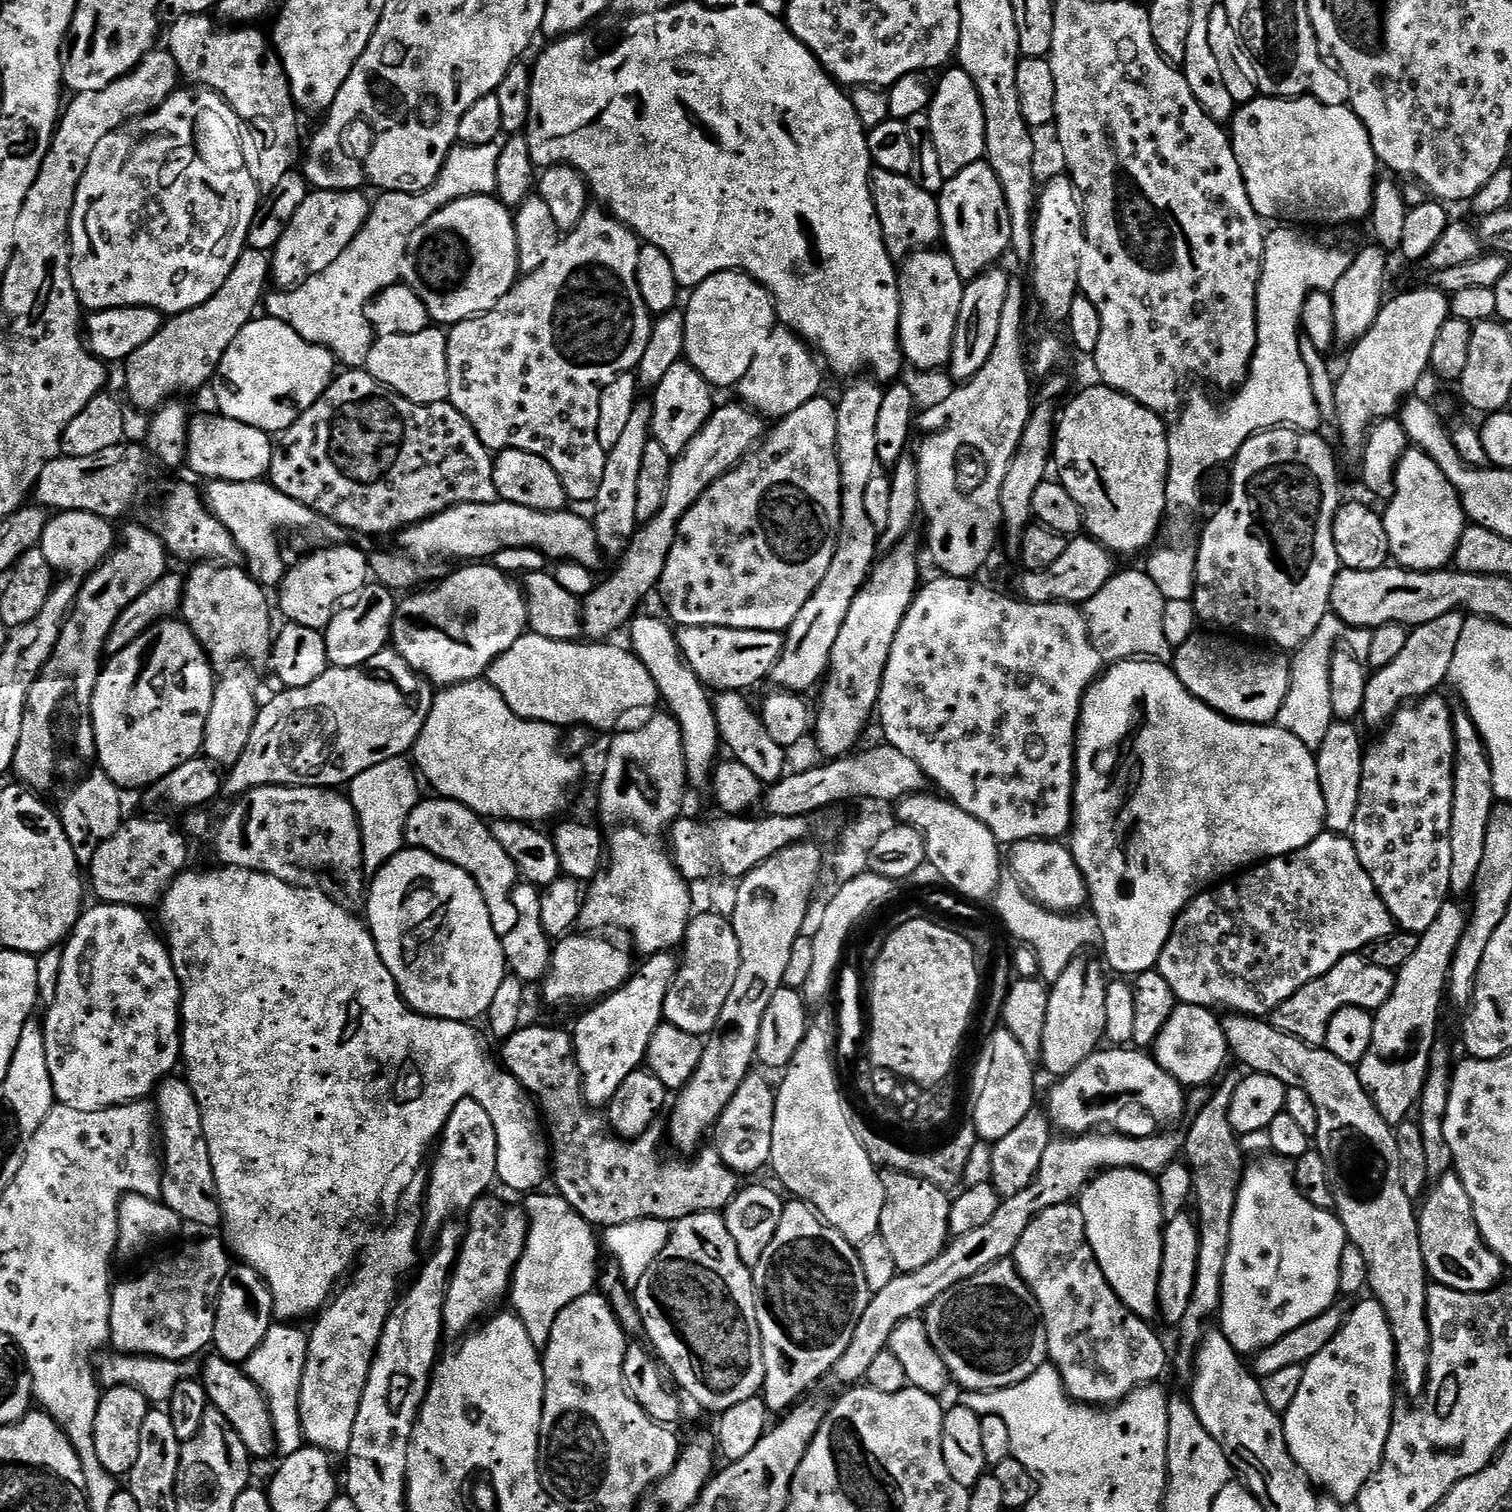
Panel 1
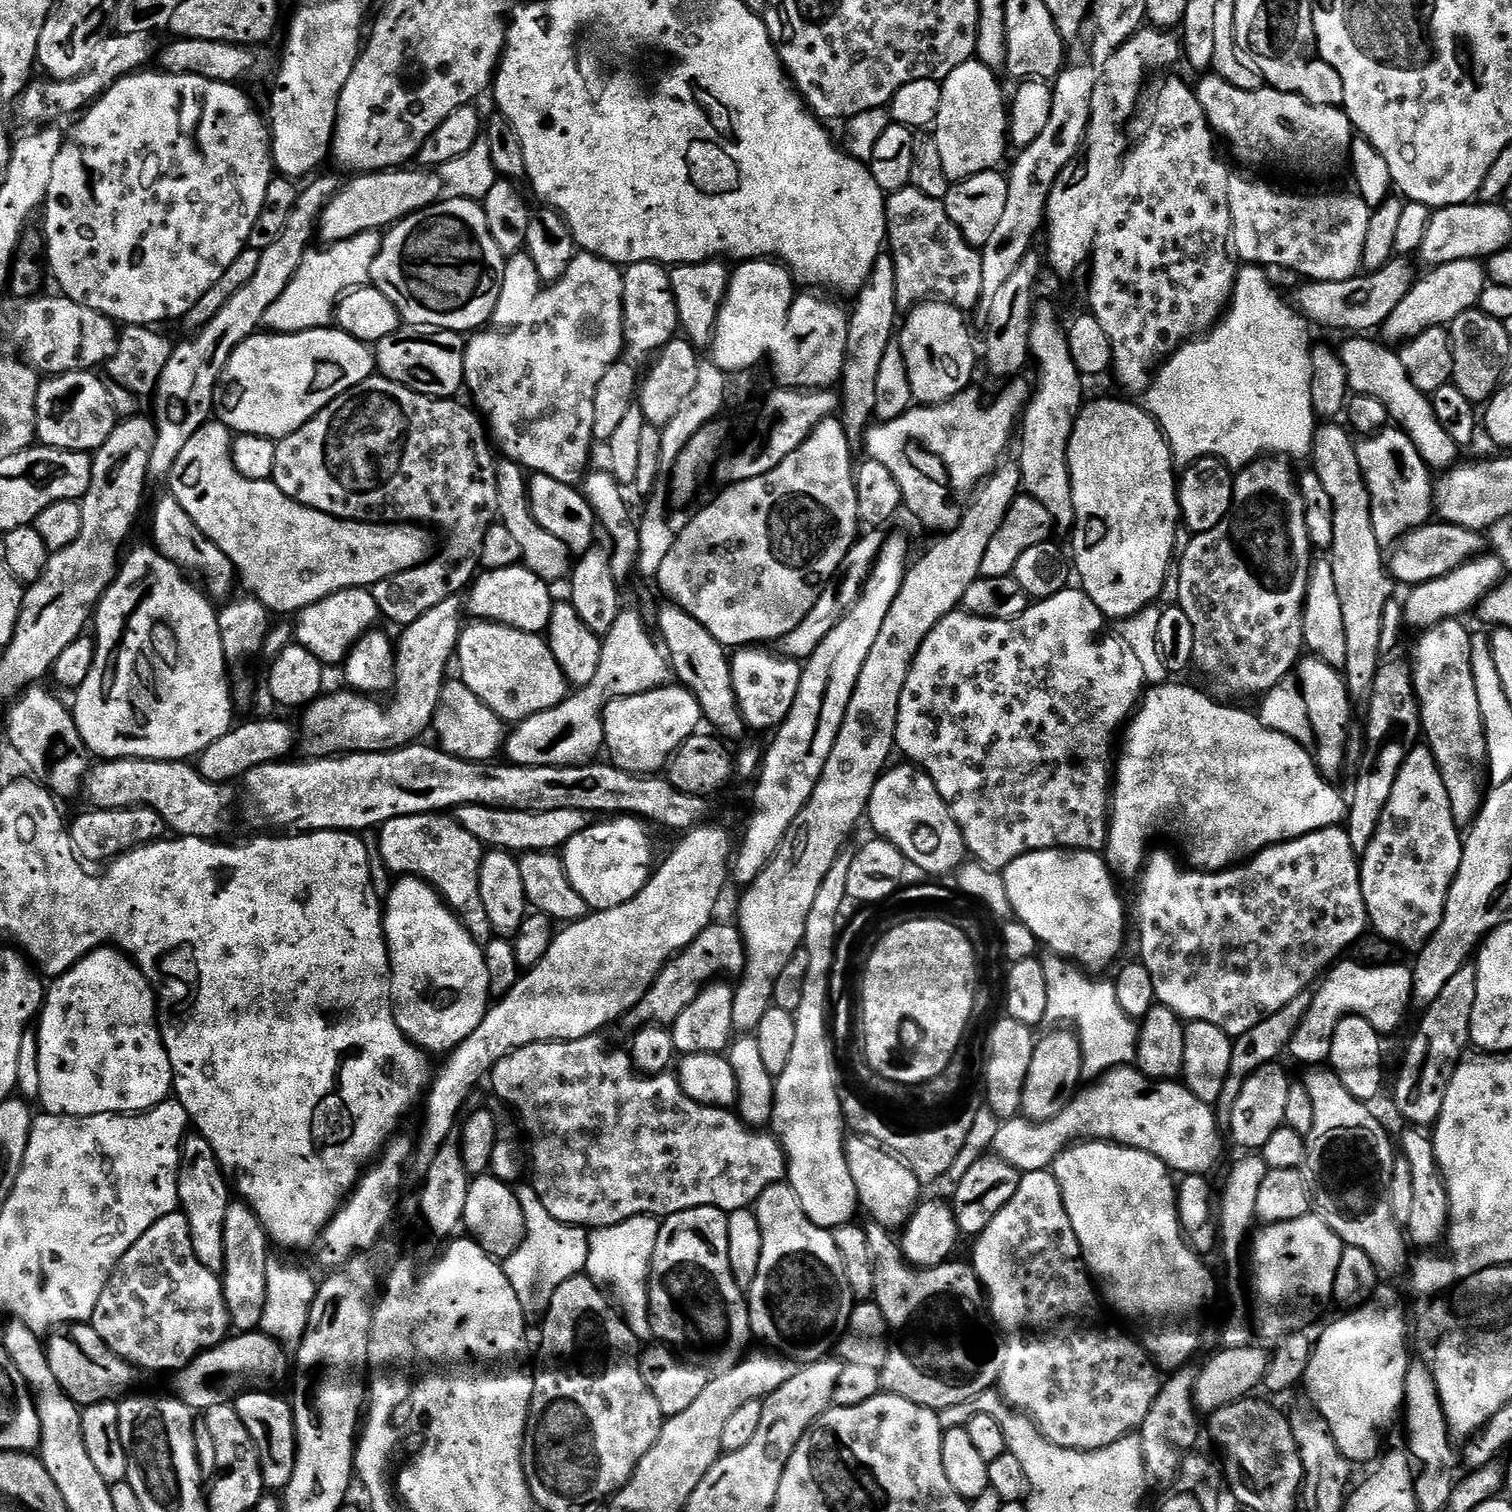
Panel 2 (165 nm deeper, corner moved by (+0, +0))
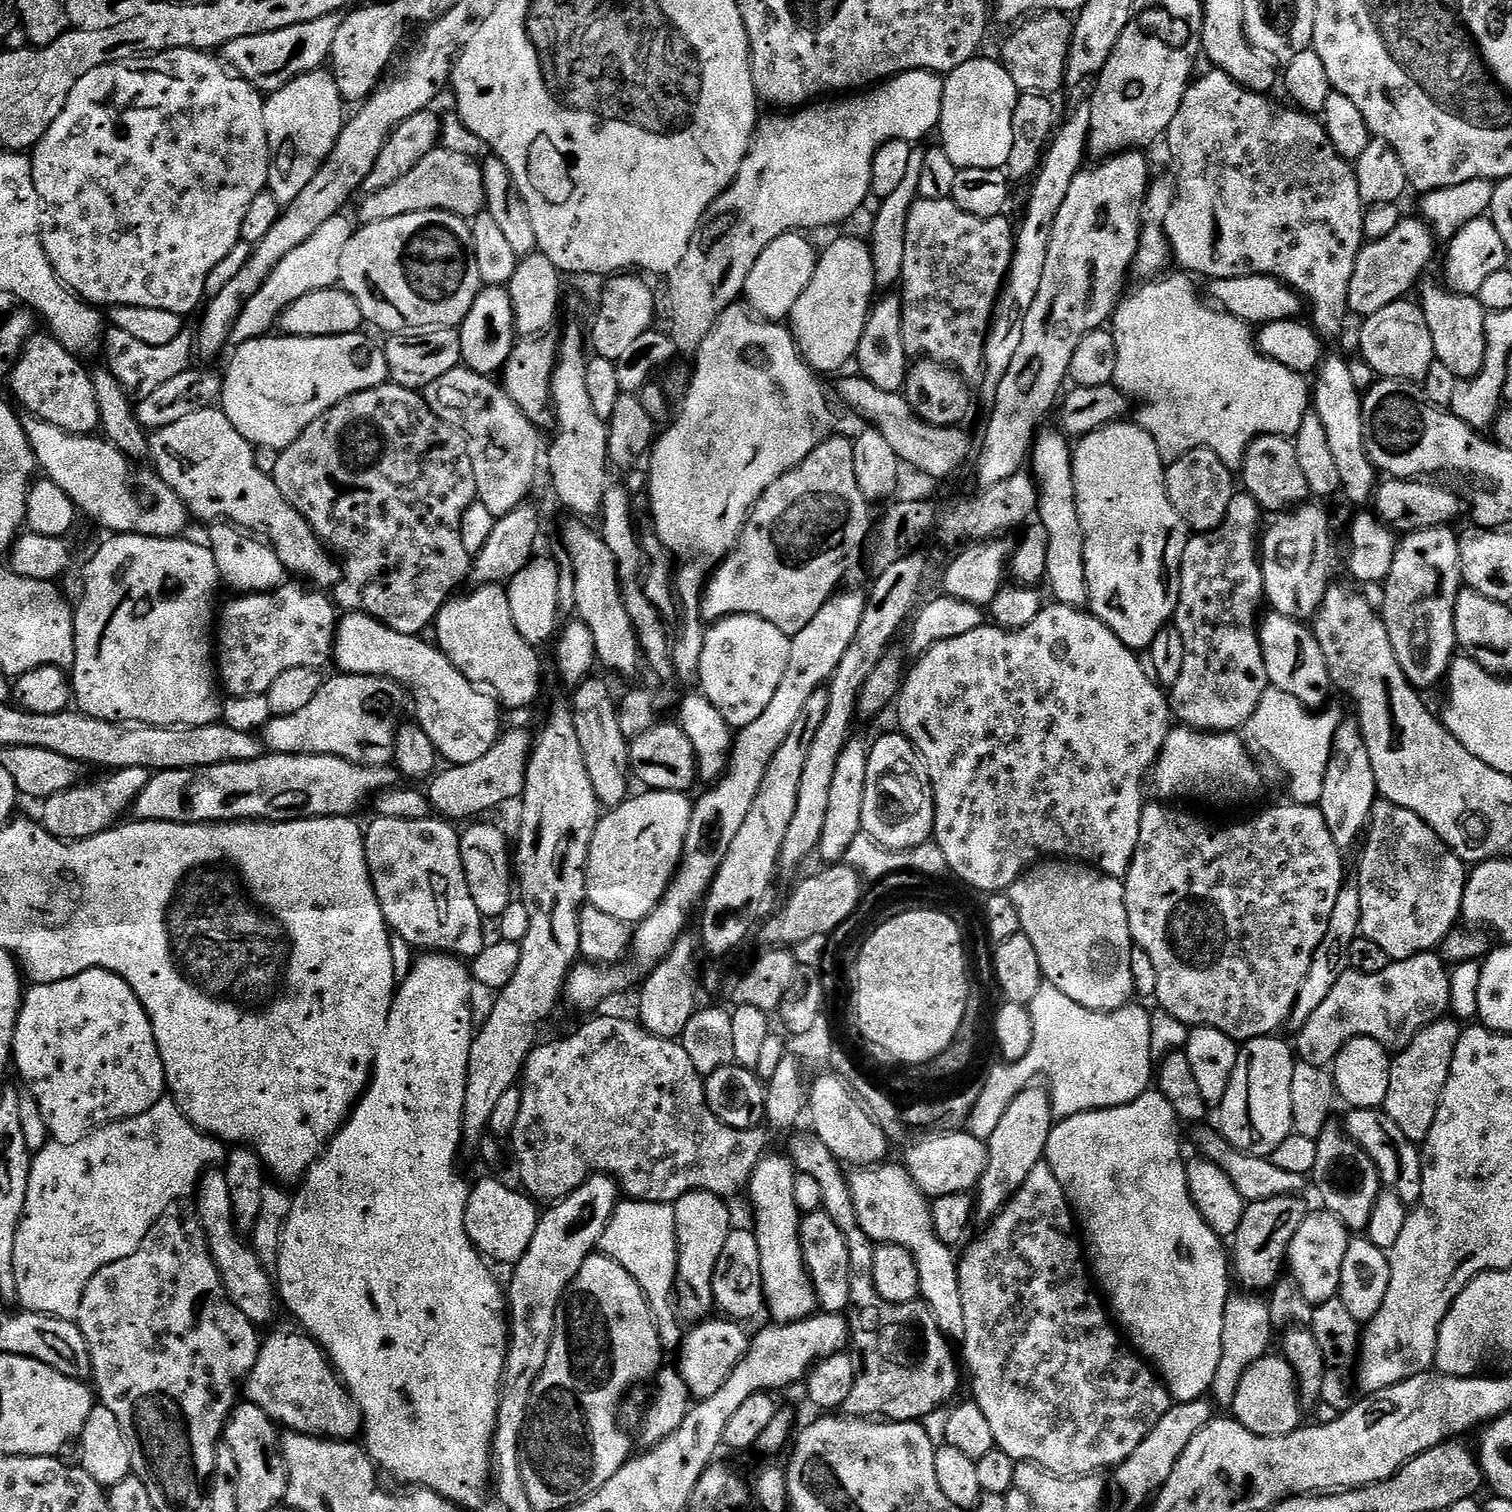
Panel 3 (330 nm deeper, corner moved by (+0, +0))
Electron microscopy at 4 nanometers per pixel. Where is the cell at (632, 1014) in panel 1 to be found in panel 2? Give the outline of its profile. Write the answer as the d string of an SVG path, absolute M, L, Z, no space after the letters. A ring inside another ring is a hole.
M713 922L708 925L690 946L686 946L680 953L669 960L666 967L660 971L658 978L650 986L650 990L636 1005L629 1010L626 1023L632 1030L642 1028L646 1024L671 1026L676 1023L678 1014L698 998L704 987L717 979L720 971L743 973L744 970L744 937L735 923L719 924Z

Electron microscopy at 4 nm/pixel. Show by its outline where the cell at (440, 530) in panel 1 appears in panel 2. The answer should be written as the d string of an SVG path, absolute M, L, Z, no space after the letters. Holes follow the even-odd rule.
M219 422L201 426L198 434L186 442L186 447L166 477L172 483L170 495L190 514L194 524L206 538L224 553L235 568L239 583L244 583L249 593L267 606L269 613L281 612L288 618L299 614L306 606L322 602L336 592L351 588L371 589L373 585L402 571L423 564L433 555L434 545L423 527L415 523L360 523L339 520L325 512L302 506L292 500L271 480L251 480L234 466L232 457L233 433Z

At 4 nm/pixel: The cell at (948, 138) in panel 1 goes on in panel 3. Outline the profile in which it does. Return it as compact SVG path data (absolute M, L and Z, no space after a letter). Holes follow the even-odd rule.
M980 59L958 66L944 80L938 137L957 170L1004 168L1014 147L1014 106L1022 93L999 59Z

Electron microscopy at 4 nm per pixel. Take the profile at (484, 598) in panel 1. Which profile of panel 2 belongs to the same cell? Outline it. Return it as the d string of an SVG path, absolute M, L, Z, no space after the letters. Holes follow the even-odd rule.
M523 566L484 570L471 585L472 593L466 596L466 608L469 613L476 615L473 617L477 621L495 622L523 632L544 634L548 631L554 603L554 597L548 588L551 588L549 581L538 578L538 574Z

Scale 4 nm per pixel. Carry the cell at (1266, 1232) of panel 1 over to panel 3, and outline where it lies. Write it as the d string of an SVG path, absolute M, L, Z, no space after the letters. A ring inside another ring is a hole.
M1323 1210L1313 1211L1302 1222L1302 1226L1298 1226L1298 1234L1294 1234L1294 1242L1290 1242L1288 1247L1286 1264L1290 1269L1291 1279L1298 1282L1302 1294L1313 1306L1338 1296L1342 1258L1346 1258L1349 1239L1350 1232L1344 1223L1337 1216L1331 1216Z

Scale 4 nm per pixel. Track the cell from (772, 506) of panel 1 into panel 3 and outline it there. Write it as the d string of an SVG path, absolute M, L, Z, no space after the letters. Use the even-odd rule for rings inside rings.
M833 434L828 439L823 440L797 468L782 474L782 478L778 478L778 482L774 482L768 487L762 494L762 498L758 498L758 502L748 516L748 521L744 523L744 533L740 535L739 542L736 543L735 548L726 559L721 564L716 565L715 572L708 577L708 582L704 586L704 595L700 602L700 614L705 621L725 620L728 616L757 616L766 622L774 622L774 626L778 626L778 630L795 634L806 630L806 626L810 626L810 618L814 618L814 614L818 614L818 610L822 610L822 606L828 603L837 589L841 587L839 584L843 582L844 575L851 570L852 564L859 562L860 551L863 550L864 543L867 540L869 543L870 529L873 527L874 520L868 517L870 502L866 498L862 498L862 490L858 490L858 478L854 478L853 441L840 435Z

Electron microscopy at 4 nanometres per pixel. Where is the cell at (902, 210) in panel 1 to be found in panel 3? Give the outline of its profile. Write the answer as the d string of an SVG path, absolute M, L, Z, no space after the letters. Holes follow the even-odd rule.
M917 198L914 206L910 210L910 218L906 218L906 258L902 262L902 283L898 288L900 305L902 306L902 342L906 346L909 357L927 358L943 364L944 367L952 369L965 381L971 382L985 375L984 351L986 350L986 338L992 325L992 316L996 312L996 303L1000 297L1000 292L1004 289L1004 281L1008 278L1008 271L1012 265L1012 255L1016 249L1016 228L1007 220L1007 215L1001 214L991 216L985 220L979 220L974 214L966 214L952 201L946 200L921 200Z

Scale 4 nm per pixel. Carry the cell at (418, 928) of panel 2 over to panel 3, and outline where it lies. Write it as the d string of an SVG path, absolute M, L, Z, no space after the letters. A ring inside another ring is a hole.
M424 954L413 963L408 977L399 981L396 994L392 1002L392 1009L387 1020L384 1021L384 1033L380 1039L375 1041L376 1058L372 1066L372 1074L370 1083L363 1096L356 1102L356 1107L352 1109L347 1120L344 1121L343 1128L337 1130L336 1135L328 1143L324 1149L320 1159L314 1161L303 1180L299 1181L298 1187L292 1196L292 1205L290 1206L290 1218L284 1227L282 1234L282 1242L280 1243L280 1253L274 1265L274 1276L278 1281L278 1296L286 1307L292 1311L292 1316L301 1324L303 1331L307 1333L311 1339L315 1340L321 1348L324 1349L333 1369L338 1373L343 1385L348 1389L348 1393L356 1401L356 1405L360 1407L360 1413L364 1415L364 1426L362 1429L362 1440L366 1445L366 1451L372 1458L373 1464L381 1473L393 1476L396 1480L401 1480L404 1486L419 1486L421 1489L434 1492L438 1496L444 1496L445 1499L451 1500L453 1505L464 1508L480 1508L484 1504L484 1499L490 1496L490 1473L492 1471L492 1435L496 1433L496 1419L498 1418L498 1406L500 1405L500 1390L504 1387L504 1367L508 1361L508 1313L506 1311L506 1292L498 1281L492 1277L492 1272L487 1268L484 1256L473 1247L471 1239L467 1236L466 1222L464 1215L466 1214L467 1200L470 1191L470 1184L460 1177L460 1172L456 1169L456 1155L462 1152L462 1141L464 1138L464 1123L462 1122L462 1114L464 1113L464 1103L466 1102L466 1074L468 1073L468 1063L470 1062L470 1046L474 1035L474 1024L472 1028L472 988L474 989L474 981L470 975L469 969L464 968L459 959L455 956L447 954Z

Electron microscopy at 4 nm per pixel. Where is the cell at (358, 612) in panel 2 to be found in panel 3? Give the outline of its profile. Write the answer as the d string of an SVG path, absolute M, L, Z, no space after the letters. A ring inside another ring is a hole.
M349 612L341 615L336 625L334 664L335 667L340 667L337 669L341 673L349 676L385 676L387 680L395 680L397 684L403 684L405 689L411 690L414 712L416 708L417 714L420 715L418 723L421 730L428 735L430 742L434 742L437 753L443 759L444 756L448 759L449 765L478 762L478 758L490 754L490 750L502 735L502 727L500 728L502 708L495 695L473 684L452 665L450 658L446 658L446 654L440 651L435 643L427 644L419 635L400 634L396 630L390 630L390 626L378 622L372 616L366 616L361 612Z

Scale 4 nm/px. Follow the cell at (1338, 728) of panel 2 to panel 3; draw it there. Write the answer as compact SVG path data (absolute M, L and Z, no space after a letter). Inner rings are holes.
M1269 611L1267 615L1265 620L1263 617L1259 621L1258 627L1269 685L1298 698L1309 710L1323 709L1328 695L1334 692L1334 685L1326 666L1326 654L1322 654L1322 646L1318 646L1315 631L1307 623L1286 614Z

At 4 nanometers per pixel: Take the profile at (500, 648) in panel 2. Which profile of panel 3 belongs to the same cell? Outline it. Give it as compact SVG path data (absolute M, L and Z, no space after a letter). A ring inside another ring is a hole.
M481 584L469 596L453 598L434 621L435 643L473 684L487 687L505 709L528 708L540 696L540 656L514 626L507 587Z

